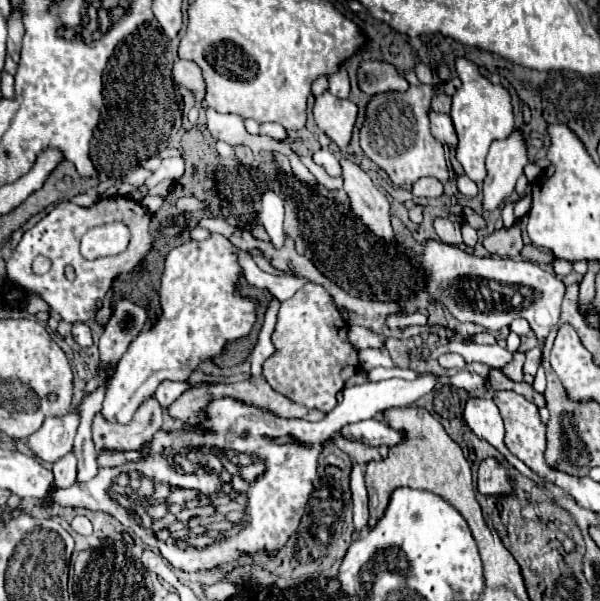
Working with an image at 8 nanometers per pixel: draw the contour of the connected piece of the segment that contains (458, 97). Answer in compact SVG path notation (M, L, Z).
M466 56L456 58L456 72L458 72L458 78L462 80L462 86L452 96L452 112L450 112L450 118L454 122L454 128L460 140L456 148L456 158L464 166L466 176L480 184L486 178L484 160L492 140L506 138L514 128L512 98L502 84L492 84L486 76L482 76L478 72L478 66Z

